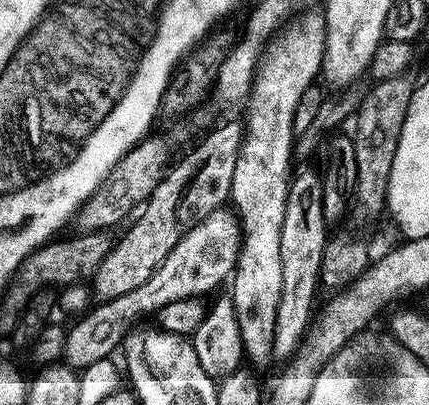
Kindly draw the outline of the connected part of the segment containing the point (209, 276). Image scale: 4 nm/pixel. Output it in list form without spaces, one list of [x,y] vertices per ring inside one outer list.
[[[225,207],[217,209],[184,235],[168,257],[160,264],[156,273],[141,287],[115,299],[96,304],[89,312],[76,320],[74,322],[76,324],[66,332],[65,336],[63,359],[66,366],[72,367],[76,371],[82,371],[89,365],[108,358],[113,353],[111,351],[116,350],[117,343],[114,339],[93,337],[92,331],[97,331],[99,325],[125,329],[132,319],[141,316],[142,313],[151,311],[157,313],[164,310],[167,304],[204,296],[203,293],[213,290],[224,280],[226,282],[234,269],[227,264],[215,265],[215,261],[209,261],[209,265],[207,265],[207,243],[209,243],[209,249],[213,251],[215,245],[219,245],[219,243],[221,243],[221,249],[227,247],[229,237],[243,237],[238,216],[232,210],[229,210],[230,212],[227,210],[229,209]]]

